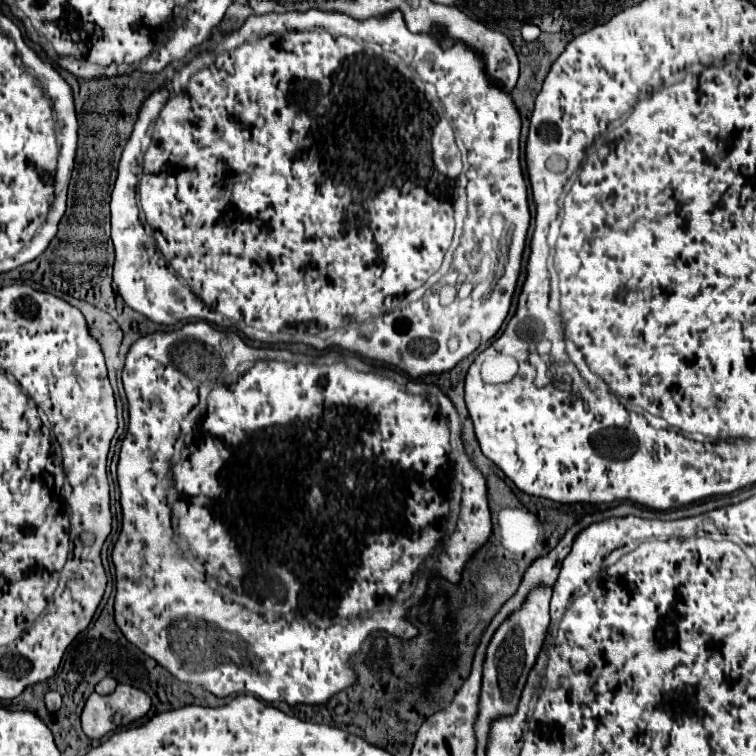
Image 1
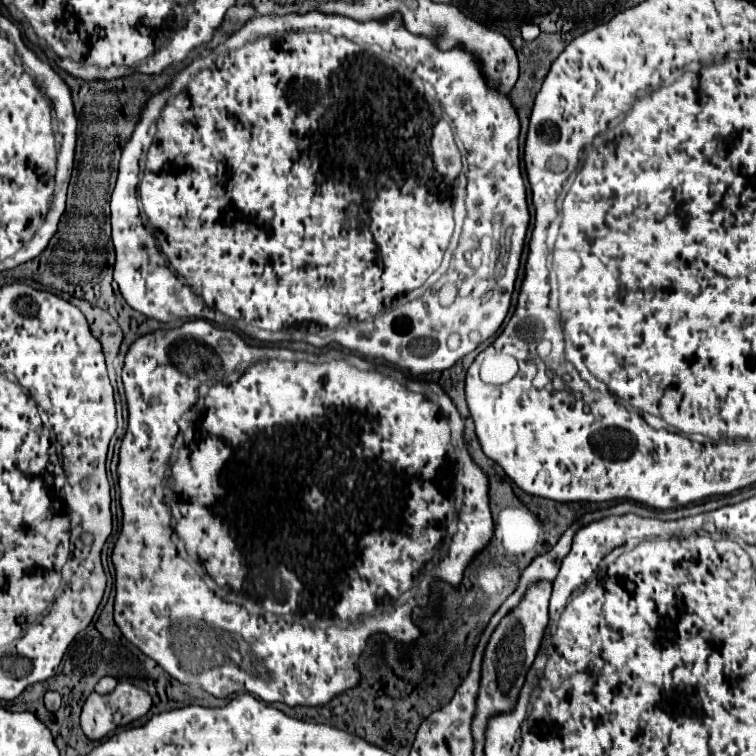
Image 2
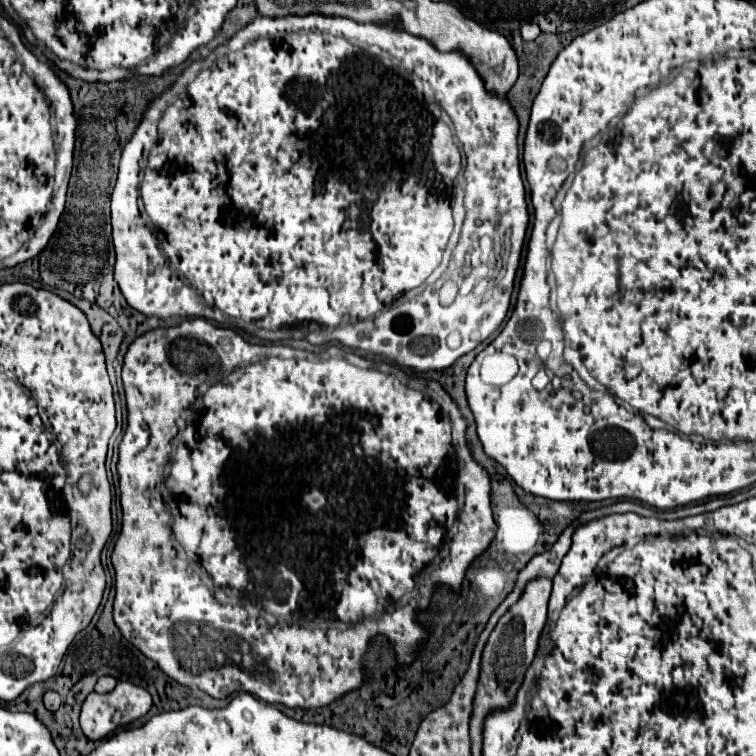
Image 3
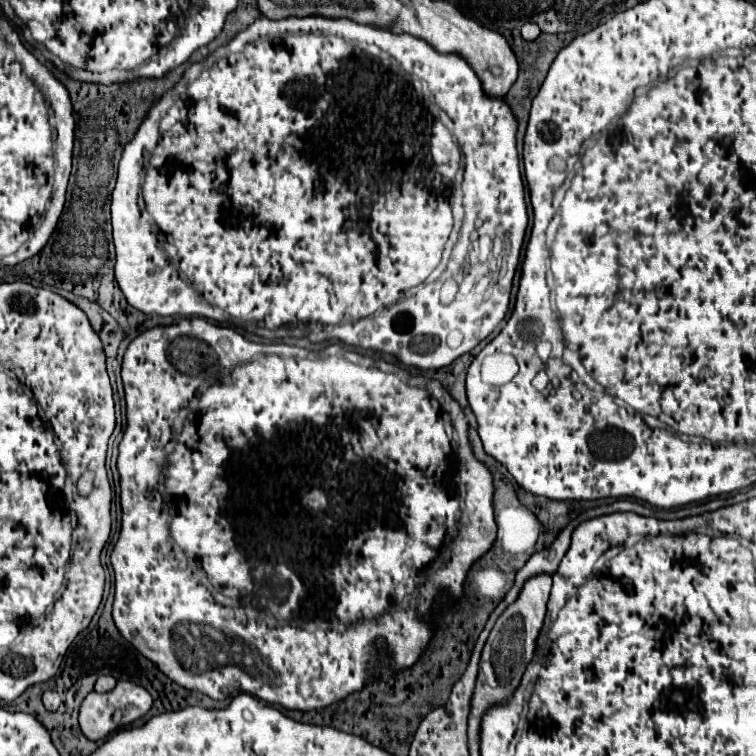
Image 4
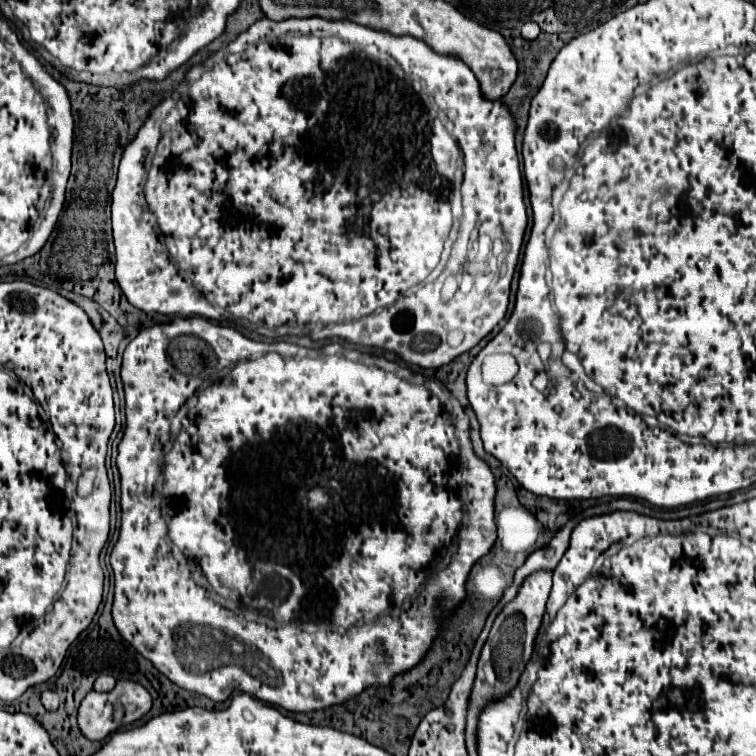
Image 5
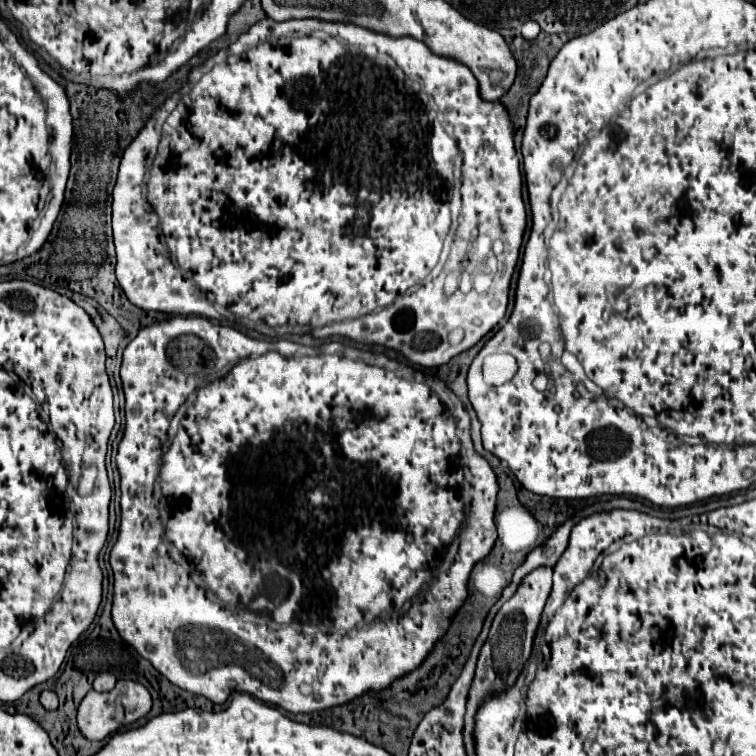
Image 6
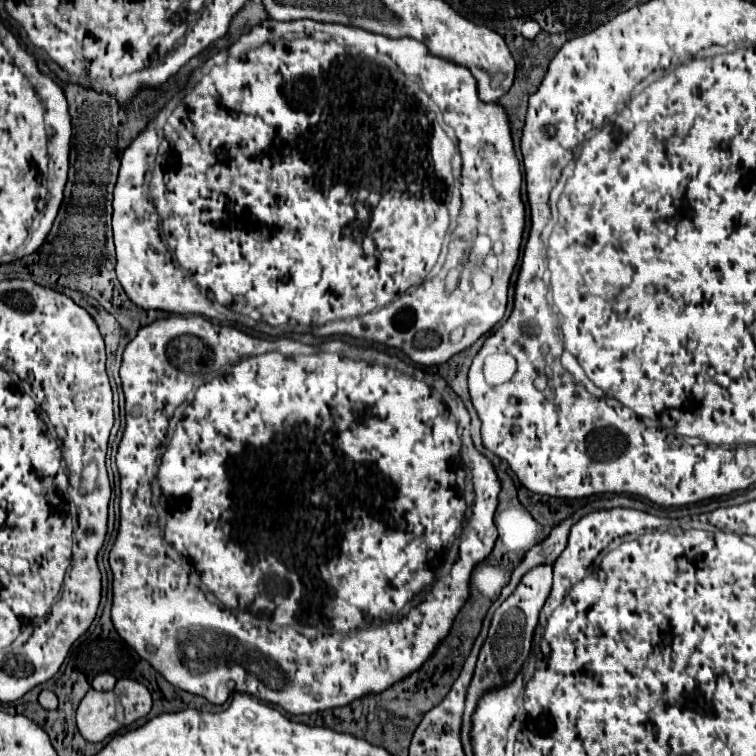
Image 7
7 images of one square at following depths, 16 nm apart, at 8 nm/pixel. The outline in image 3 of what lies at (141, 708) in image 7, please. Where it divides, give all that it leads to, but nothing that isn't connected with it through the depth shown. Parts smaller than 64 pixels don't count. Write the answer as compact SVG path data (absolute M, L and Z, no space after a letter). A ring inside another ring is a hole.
M118 682L118 686L112 692L108 692L108 694L92 692L84 700L82 712L80 712L80 726L82 726L82 732L86 734L88 740L102 740L110 732L118 730L120 726L126 726L132 720L142 718L150 710L150 706L152 706L152 698L146 690L142 690L130 682Z

